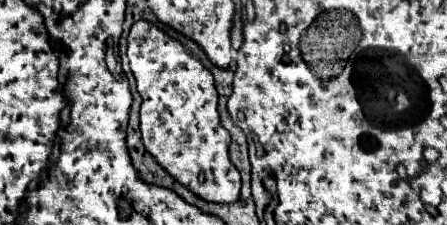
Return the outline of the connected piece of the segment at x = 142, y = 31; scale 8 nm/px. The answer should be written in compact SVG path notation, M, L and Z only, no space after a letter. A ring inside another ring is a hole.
M138 20L130 28L128 60L136 78L136 88L142 96L140 130L146 151L168 174L202 200L216 204L236 202L240 198L240 182L210 184L210 178L228 180L234 176L234 166L224 166L224 162L230 162L230 134L220 124L216 110L218 92L212 74L190 54L180 54L180 42L146 20Z

